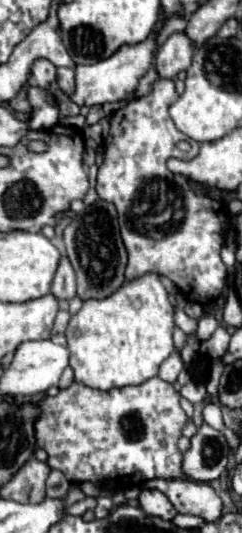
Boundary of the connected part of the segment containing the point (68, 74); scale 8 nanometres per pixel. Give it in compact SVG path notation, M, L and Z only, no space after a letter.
M59 68L57 70L57 84L67 96L71 96L75 92L75 72L71 68Z

